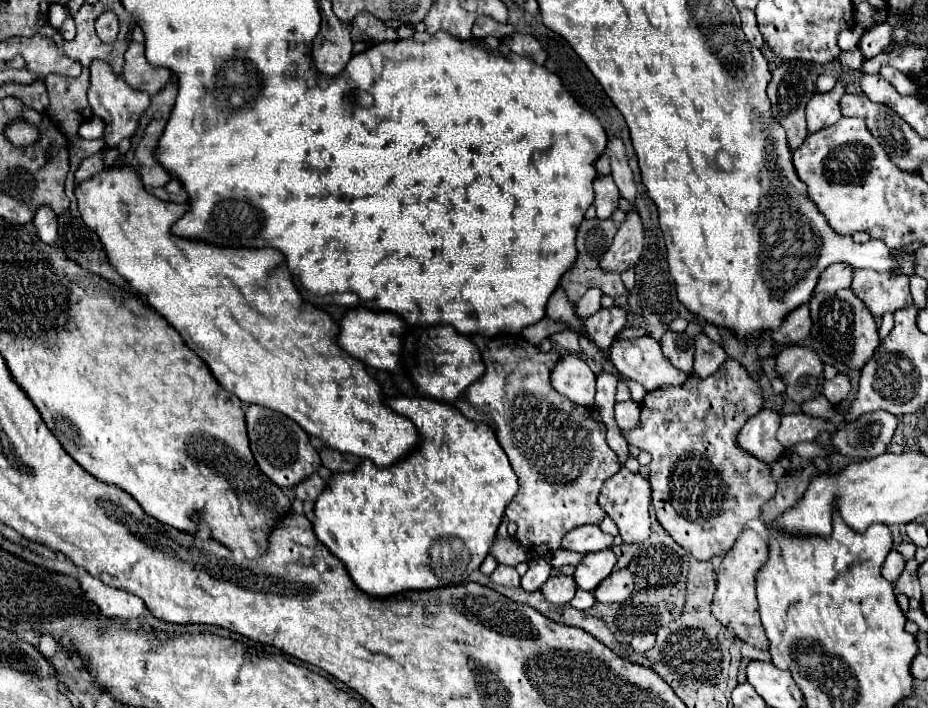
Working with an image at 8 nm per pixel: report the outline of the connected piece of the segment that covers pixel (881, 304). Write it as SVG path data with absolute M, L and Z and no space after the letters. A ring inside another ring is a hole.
M856 269L852 291L866 303L874 317L882 317L884 313L894 313L896 309L912 305L910 283L906 275Z

